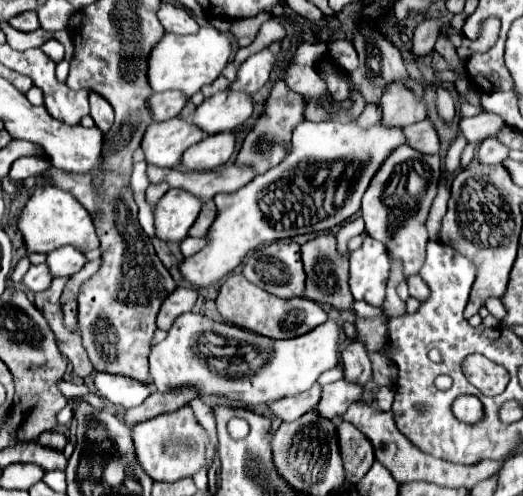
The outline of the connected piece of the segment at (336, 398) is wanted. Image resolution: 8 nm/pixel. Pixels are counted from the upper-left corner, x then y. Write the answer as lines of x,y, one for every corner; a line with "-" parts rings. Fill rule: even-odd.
345,379
329,383
323,387
323,395
321,395
321,401
317,405
317,411
329,419
339,417
341,413
345,413
345,409
351,403
361,399
363,391
365,391
363,385
357,385
357,383
351,383

